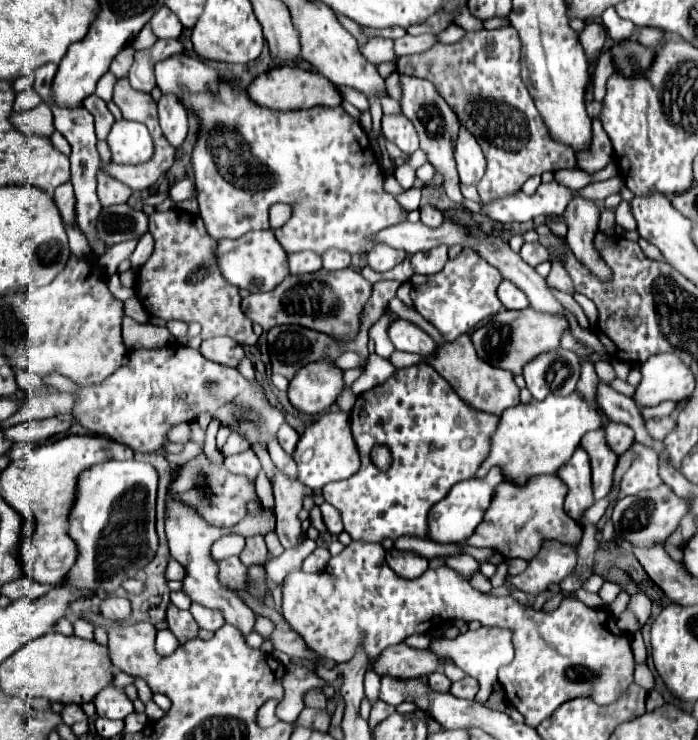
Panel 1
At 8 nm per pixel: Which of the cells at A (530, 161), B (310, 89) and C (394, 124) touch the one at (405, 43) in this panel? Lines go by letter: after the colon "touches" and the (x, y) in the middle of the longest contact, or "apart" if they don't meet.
A: touches (418, 53)
B: apart
C: apart

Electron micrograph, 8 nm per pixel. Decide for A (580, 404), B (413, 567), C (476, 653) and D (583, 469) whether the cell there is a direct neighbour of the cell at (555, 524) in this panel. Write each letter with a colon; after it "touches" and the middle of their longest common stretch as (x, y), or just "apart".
A: touches (529, 478)
B: apart
C: apart
D: touches (565, 498)

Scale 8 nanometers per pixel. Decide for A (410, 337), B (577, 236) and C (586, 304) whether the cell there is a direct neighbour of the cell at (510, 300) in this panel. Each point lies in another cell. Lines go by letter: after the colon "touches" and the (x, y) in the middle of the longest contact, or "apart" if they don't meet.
A: apart
B: apart
C: apart

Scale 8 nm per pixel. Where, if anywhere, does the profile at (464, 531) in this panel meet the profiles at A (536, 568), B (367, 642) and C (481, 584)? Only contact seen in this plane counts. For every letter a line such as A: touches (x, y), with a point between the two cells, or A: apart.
A: apart
B: apart
C: apart

